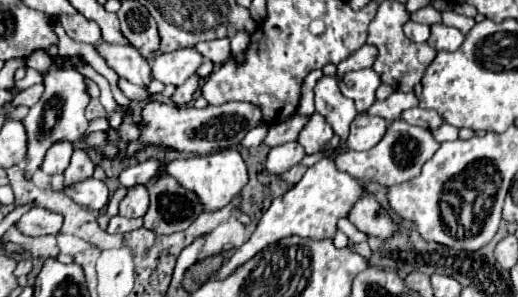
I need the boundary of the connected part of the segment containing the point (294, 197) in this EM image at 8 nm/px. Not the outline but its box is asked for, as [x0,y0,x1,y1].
[214,159,364,279]

